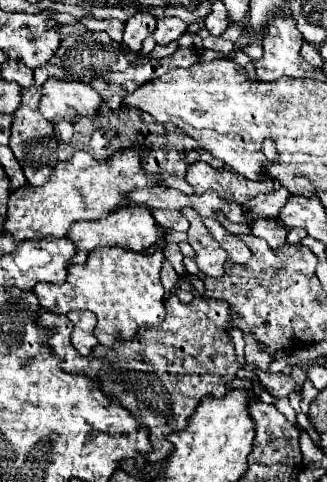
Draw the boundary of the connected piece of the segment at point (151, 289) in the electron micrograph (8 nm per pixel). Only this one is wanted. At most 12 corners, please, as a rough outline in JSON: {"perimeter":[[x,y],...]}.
{"perimeter":[[98,249],[62,285],[46,311],[88,309],[114,345],[164,315],[162,251]]}

